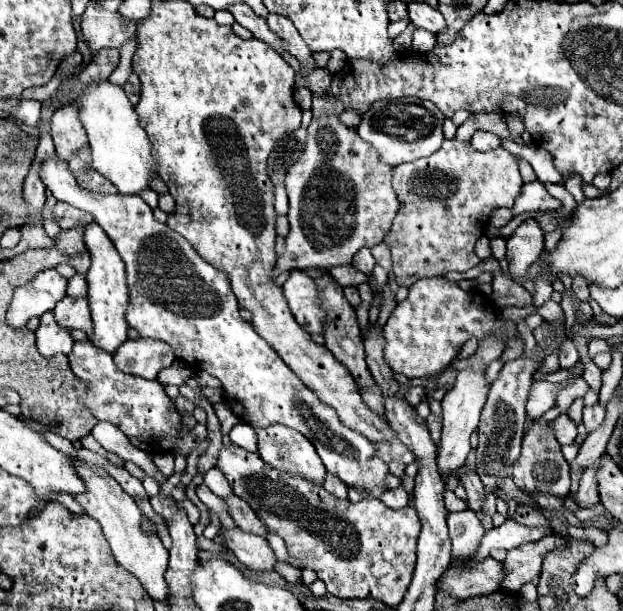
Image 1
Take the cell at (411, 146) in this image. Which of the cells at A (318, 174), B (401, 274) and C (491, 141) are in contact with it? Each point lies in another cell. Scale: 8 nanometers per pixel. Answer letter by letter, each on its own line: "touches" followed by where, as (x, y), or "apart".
A: touches (373, 148)
B: touches (421, 157)
C: apart

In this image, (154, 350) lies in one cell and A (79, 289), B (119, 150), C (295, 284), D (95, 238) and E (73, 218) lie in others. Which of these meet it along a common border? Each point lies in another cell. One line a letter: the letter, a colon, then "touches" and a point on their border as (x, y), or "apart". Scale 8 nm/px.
A: apart
B: apart
C: apart
D: touches (121, 345)
E: apart

